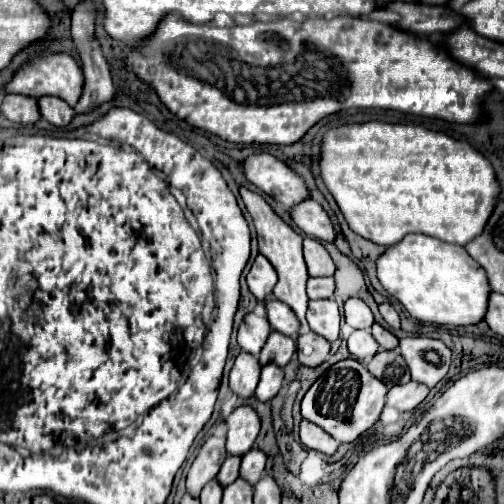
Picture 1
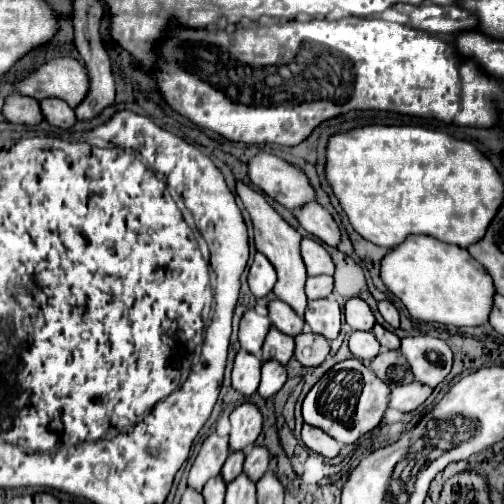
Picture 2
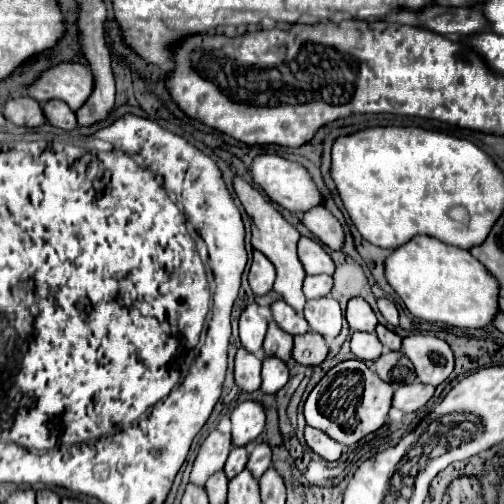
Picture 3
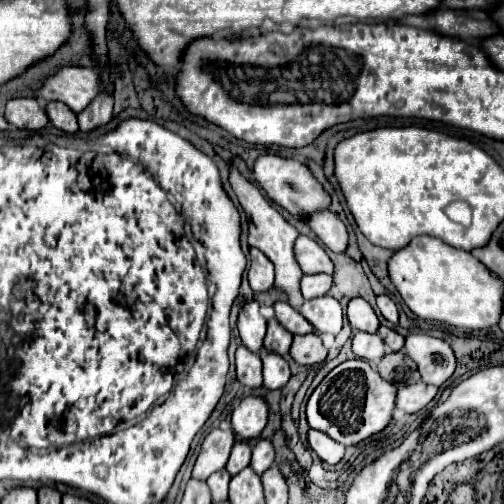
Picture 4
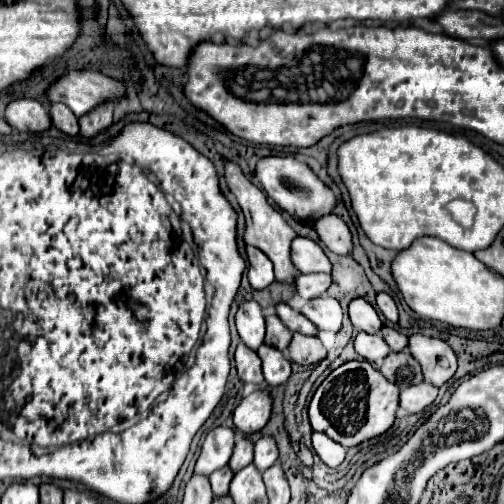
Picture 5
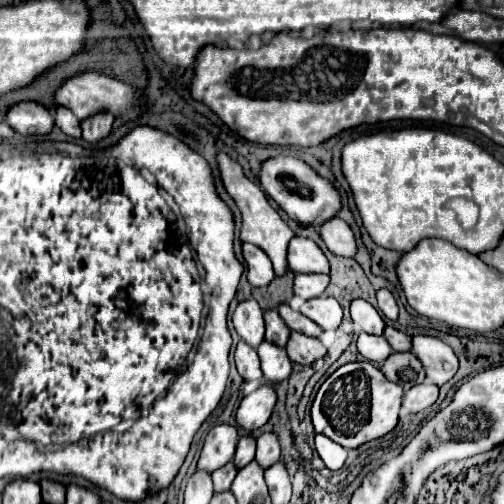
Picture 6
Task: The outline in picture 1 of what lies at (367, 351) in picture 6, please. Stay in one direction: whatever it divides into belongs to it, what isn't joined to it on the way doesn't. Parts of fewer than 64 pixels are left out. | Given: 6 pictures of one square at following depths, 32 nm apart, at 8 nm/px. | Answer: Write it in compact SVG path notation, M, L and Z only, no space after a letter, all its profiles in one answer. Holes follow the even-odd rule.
M354 330L348 338L348 350L352 358L366 362L374 356L374 352L378 350L378 344L368 330Z

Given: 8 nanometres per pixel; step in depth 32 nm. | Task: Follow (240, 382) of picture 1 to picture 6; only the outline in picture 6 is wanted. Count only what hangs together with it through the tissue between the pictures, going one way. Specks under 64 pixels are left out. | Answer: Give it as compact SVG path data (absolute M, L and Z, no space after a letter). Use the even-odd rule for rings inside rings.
M240 340L238 346L236 346L234 360L236 360L238 374L242 376L244 382L250 382L250 380L262 380L262 370L260 370L258 354L256 354L254 348L250 348L250 346L244 344L242 340Z

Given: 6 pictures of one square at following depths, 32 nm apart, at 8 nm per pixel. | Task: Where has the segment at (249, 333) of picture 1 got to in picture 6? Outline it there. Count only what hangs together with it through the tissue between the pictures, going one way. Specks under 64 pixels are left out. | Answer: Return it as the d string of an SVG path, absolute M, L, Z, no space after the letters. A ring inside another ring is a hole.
M254 298L244 300L238 304L232 322L238 332L238 336L252 348L258 348L264 340L264 318L262 318L262 308Z

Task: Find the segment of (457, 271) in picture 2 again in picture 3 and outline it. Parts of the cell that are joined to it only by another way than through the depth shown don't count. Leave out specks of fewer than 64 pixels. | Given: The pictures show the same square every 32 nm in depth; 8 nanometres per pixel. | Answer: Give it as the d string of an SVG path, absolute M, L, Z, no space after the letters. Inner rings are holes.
M414 236L384 262L384 276L412 316L456 328L484 328L496 312L498 288L494 276L468 250L444 244L432 236Z

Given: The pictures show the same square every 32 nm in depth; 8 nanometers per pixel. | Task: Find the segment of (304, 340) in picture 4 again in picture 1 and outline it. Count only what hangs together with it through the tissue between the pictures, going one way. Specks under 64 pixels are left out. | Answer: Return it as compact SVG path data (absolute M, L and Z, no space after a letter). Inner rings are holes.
M306 332L304 336L298 336L296 340L298 346L298 360L302 366L320 366L328 352L330 352L330 342L324 340L322 336L314 334L314 332Z

